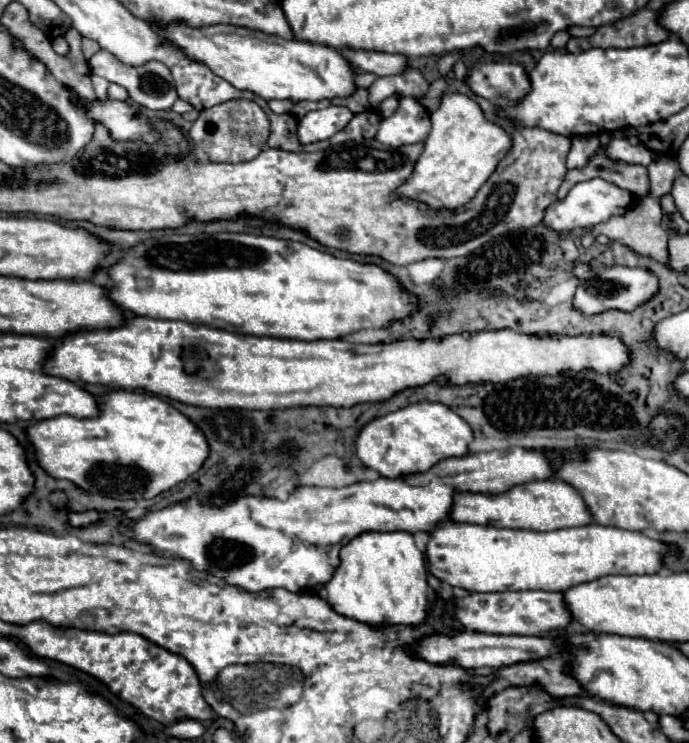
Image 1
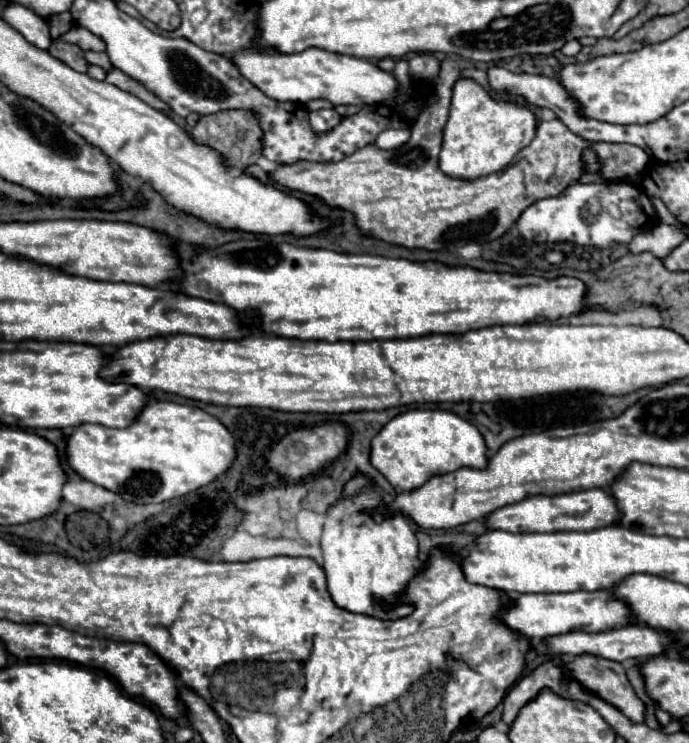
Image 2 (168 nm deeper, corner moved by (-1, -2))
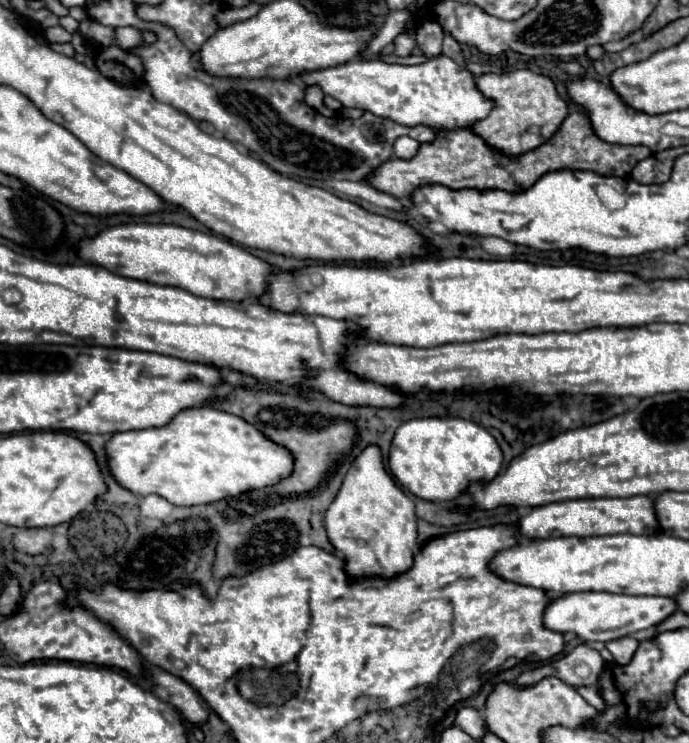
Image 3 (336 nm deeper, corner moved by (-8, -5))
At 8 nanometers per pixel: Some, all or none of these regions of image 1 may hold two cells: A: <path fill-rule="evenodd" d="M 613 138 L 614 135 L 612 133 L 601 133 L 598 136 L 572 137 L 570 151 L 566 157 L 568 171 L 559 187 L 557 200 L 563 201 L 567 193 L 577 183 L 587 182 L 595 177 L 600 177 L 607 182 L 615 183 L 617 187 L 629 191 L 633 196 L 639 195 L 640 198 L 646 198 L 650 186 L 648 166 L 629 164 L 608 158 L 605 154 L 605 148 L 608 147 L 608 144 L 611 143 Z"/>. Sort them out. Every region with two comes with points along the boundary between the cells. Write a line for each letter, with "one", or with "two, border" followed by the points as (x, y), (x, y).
A: two, border (598, 136), (599, 147), (597, 150), (582, 166), (568, 170)

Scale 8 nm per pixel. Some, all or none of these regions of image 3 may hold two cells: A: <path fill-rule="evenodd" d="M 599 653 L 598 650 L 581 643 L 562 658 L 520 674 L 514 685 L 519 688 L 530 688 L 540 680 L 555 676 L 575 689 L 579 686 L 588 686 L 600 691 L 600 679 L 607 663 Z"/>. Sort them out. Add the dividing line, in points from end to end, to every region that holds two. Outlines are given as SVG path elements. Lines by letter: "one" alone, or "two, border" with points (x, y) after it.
A: one

